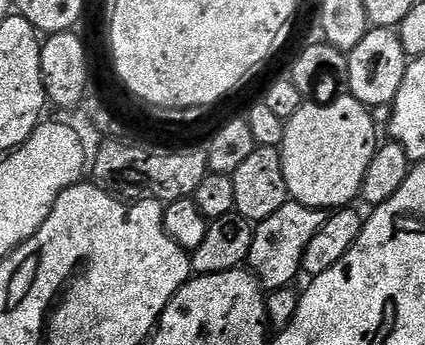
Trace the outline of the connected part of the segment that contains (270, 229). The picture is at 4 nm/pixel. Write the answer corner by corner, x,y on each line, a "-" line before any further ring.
290,201
283,204
275,213
271,213
271,217
256,224
247,267
252,274
256,275
257,282
266,292
288,287
294,282
292,279
296,275
302,274
303,253
311,237
315,237
315,233
323,229
326,218
326,212
322,208
308,207
302,203

